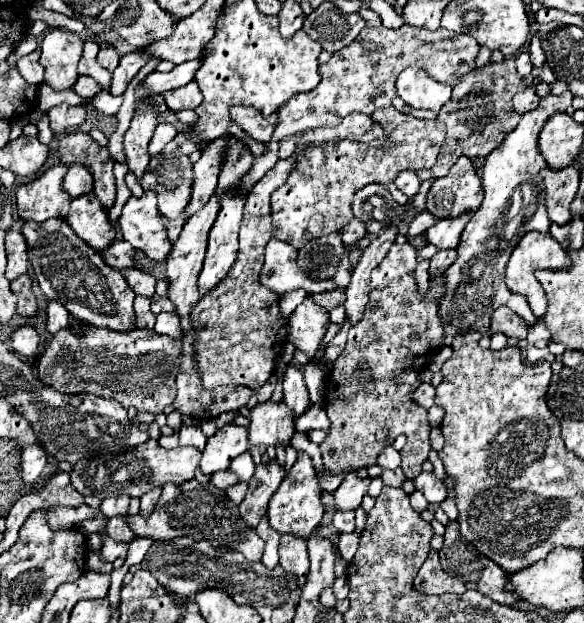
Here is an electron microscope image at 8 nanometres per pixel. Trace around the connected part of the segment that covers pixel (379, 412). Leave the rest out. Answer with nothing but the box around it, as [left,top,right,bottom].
[320,242,444,480]

